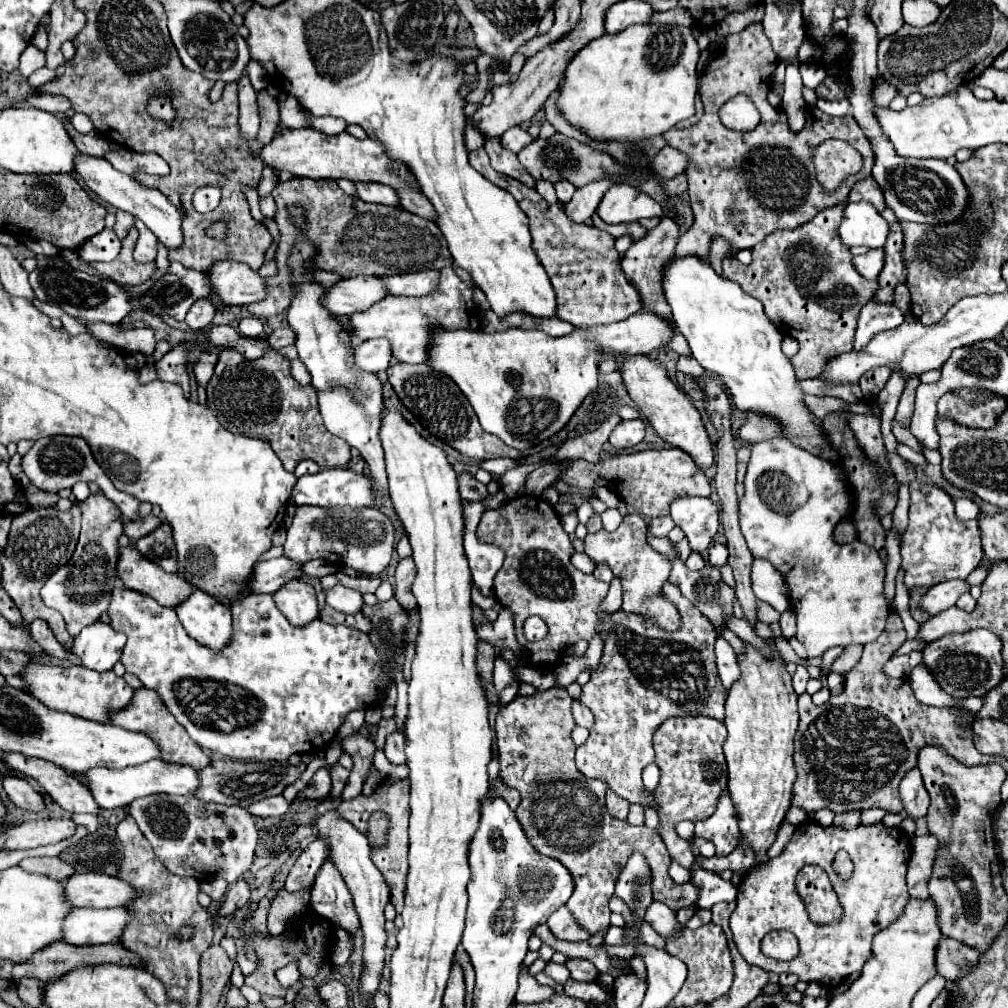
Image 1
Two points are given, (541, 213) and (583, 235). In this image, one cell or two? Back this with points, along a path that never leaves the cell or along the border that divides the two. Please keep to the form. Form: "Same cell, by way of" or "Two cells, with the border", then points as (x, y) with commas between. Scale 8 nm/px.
Same cell, by way of (562, 225), (581, 236)

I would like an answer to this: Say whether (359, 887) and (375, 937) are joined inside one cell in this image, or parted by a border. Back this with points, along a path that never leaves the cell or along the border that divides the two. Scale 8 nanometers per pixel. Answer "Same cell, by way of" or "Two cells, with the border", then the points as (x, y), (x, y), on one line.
Same cell, by way of (367, 912)

